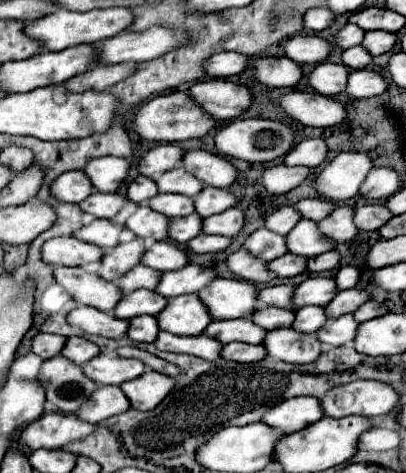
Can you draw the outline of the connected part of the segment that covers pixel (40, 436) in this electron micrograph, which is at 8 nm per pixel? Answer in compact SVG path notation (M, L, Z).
M44 413L40 419L30 423L22 433L22 443L30 449L60 449L70 441L88 437L96 427L92 423L80 421L74 415Z

